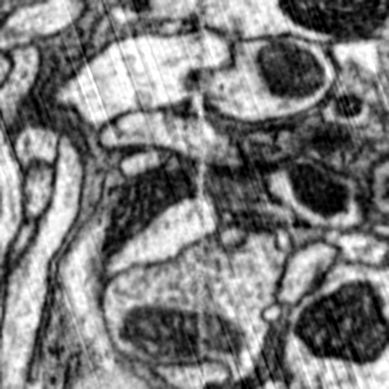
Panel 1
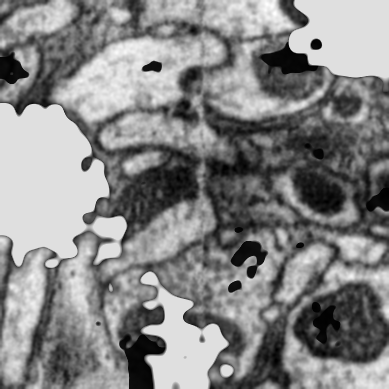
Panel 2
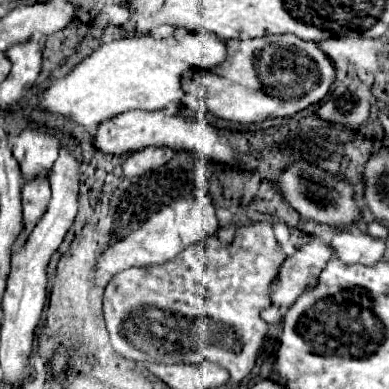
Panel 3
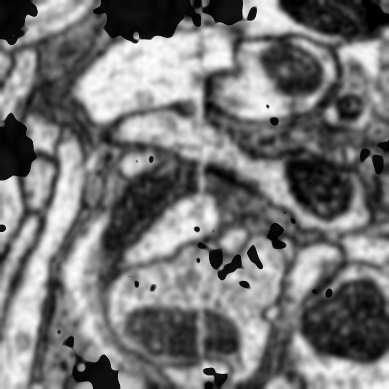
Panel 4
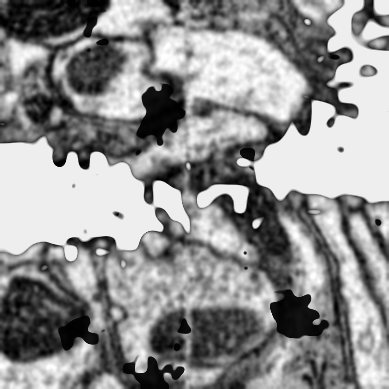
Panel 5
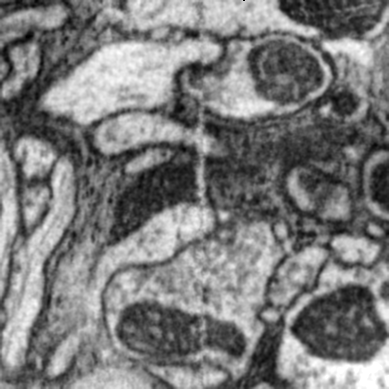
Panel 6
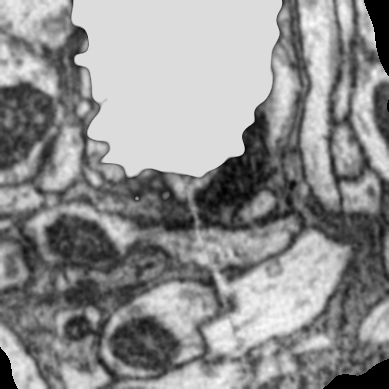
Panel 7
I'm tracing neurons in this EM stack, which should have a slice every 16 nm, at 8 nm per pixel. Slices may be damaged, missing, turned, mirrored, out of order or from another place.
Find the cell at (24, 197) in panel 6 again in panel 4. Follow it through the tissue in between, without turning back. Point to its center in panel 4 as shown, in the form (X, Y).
(38, 174)

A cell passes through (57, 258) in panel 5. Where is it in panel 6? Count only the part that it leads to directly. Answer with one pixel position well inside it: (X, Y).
(292, 278)

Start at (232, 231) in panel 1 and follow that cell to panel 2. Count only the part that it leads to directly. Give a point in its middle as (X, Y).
(229, 234)

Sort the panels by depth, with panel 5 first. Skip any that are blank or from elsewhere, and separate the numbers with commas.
5, 4, 7, 1, 2, 3, 6

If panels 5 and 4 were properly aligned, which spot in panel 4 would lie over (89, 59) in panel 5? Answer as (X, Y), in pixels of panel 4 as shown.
(299, 59)

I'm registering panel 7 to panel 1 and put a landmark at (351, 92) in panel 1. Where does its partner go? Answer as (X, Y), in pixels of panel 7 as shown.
(80, 342)

